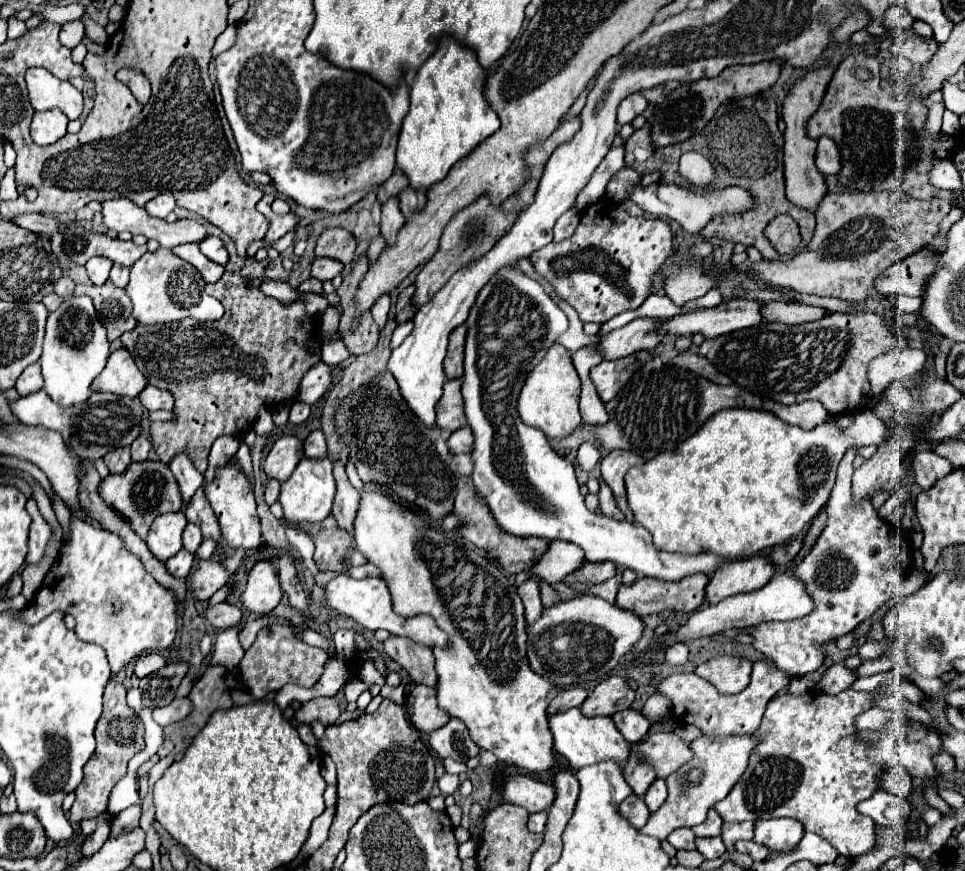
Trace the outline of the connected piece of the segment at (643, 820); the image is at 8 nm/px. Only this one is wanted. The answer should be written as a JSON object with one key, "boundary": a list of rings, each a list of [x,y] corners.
{"boundary":[[[634,793],[622,801],[620,813],[622,813],[636,829],[642,829],[642,827],[648,823],[648,819],[650,819],[650,811],[648,811],[644,799],[642,799],[640,795],[634,795]]]}

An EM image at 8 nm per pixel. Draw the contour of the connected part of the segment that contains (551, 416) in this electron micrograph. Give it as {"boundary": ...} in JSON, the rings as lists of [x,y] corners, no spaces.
{"boundary":[[[556,343],[554,347],[550,347],[542,363],[534,367],[534,371],[526,379],[526,385],[522,387],[522,393],[518,399],[520,419],[526,425],[534,425],[536,429],[542,429],[550,439],[568,437],[582,423],[578,401],[580,401],[578,373],[572,365],[570,353],[560,343]]]}

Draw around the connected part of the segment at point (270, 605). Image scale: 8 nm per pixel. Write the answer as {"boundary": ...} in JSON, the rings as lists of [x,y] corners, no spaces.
{"boundary":[[[258,561],[246,581],[246,589],[242,593],[242,605],[260,615],[268,615],[280,603],[282,591],[276,577],[276,571],[270,561]]]}

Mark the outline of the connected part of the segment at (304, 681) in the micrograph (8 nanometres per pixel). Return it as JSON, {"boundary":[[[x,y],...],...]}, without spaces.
{"boundary":[[[270,623],[258,631],[254,645],[244,653],[238,671],[240,671],[240,685],[248,691],[254,699],[266,697],[268,691],[278,691],[286,683],[298,683],[302,687],[314,687],[324,671],[328,661],[328,653],[320,647],[306,645],[302,639],[294,635],[290,625]]]}

